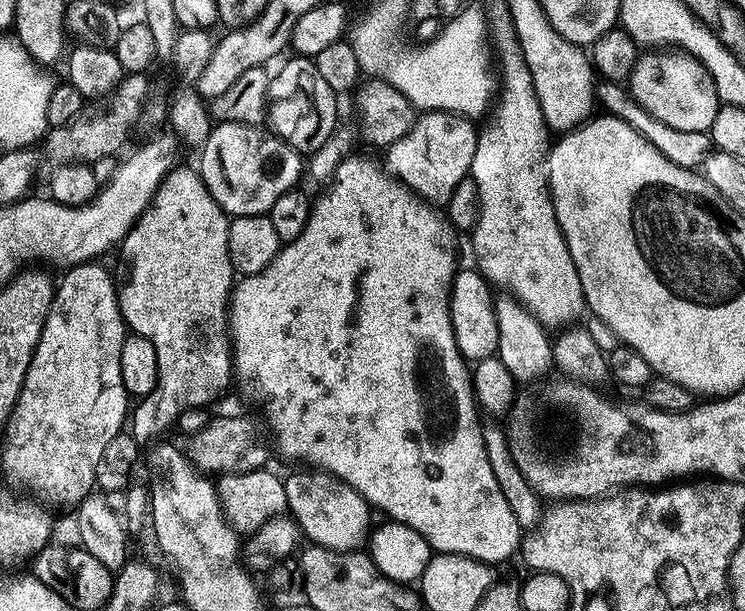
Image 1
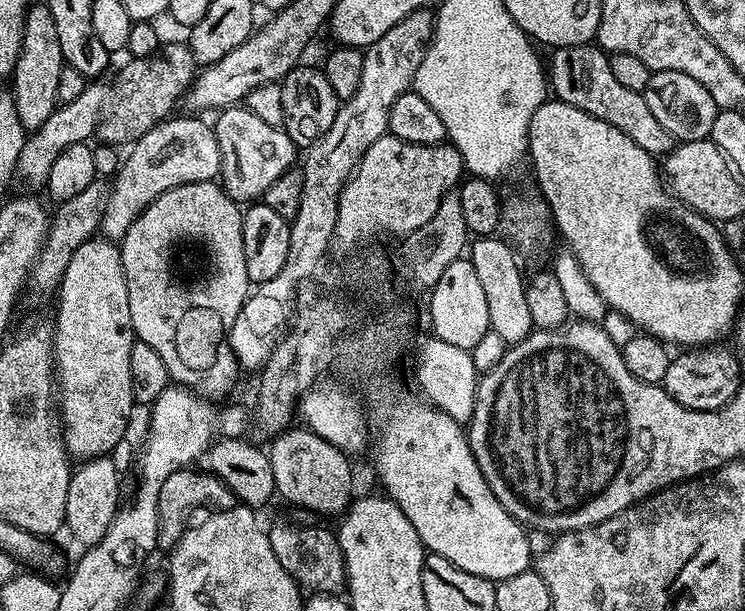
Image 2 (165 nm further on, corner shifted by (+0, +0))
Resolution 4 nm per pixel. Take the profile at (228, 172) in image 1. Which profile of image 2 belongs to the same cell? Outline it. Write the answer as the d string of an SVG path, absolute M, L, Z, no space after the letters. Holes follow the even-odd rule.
M232 105L217 116L213 128L218 138L221 187L239 204L257 201L295 165L297 147L285 130L267 125L246 106Z

